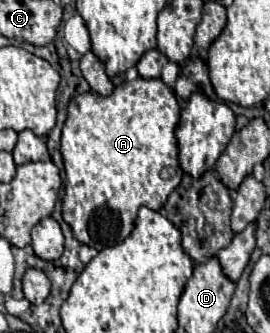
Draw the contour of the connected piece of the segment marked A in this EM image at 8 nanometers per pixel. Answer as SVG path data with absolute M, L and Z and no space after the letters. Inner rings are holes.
M162 79L126 81L110 95L102 97L94 91L80 93L68 103L68 119L62 129L62 157L66 169L66 187L62 199L64 221L72 227L76 239L98 251L124 241L132 227L136 213L142 205L158 211L168 195L180 185L182 167L178 161L178 143L174 129L180 119L180 105L176 95Z

